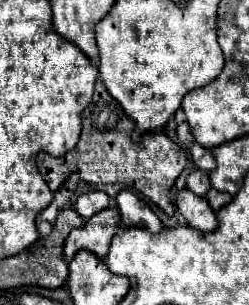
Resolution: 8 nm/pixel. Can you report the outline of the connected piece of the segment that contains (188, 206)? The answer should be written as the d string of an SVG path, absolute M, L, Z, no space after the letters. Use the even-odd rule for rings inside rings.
M188 188L178 190L176 194L176 208L186 218L188 226L198 228L200 232L212 232L216 228L216 216L208 202L196 194L192 194Z

